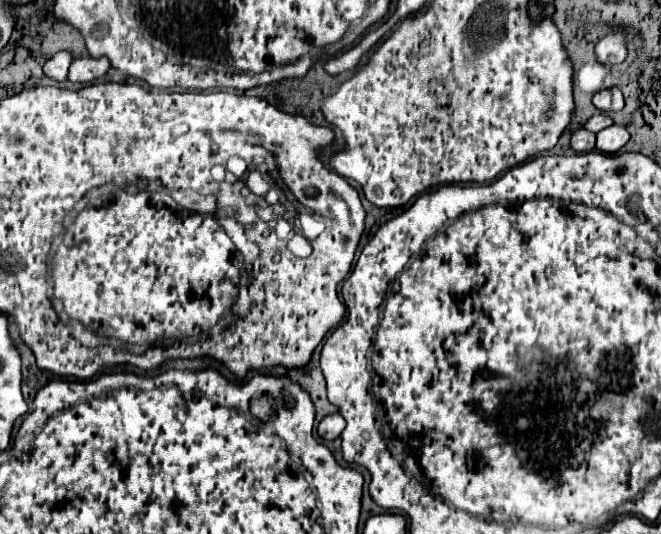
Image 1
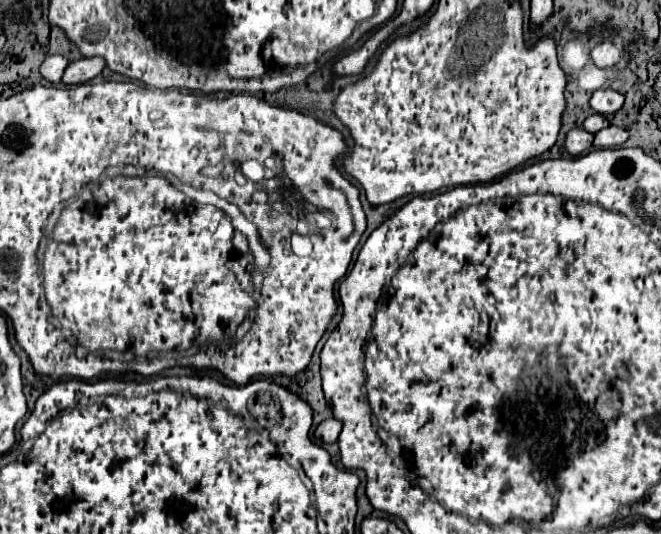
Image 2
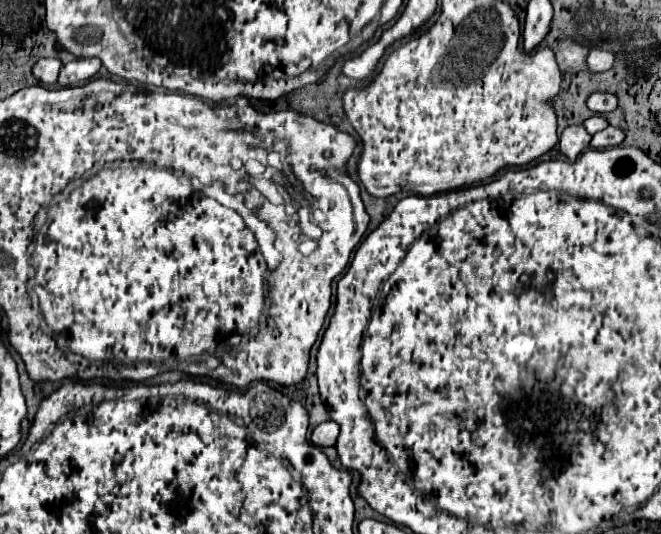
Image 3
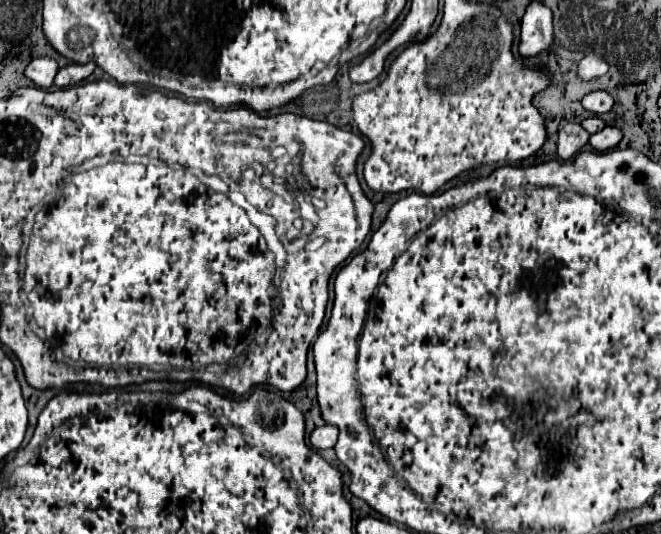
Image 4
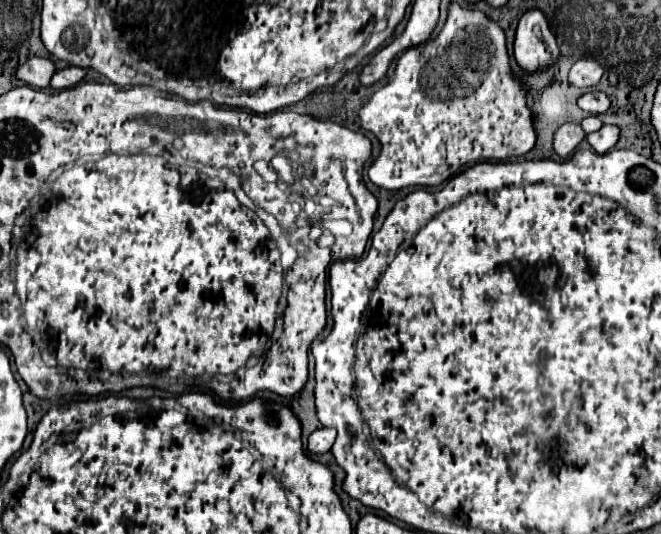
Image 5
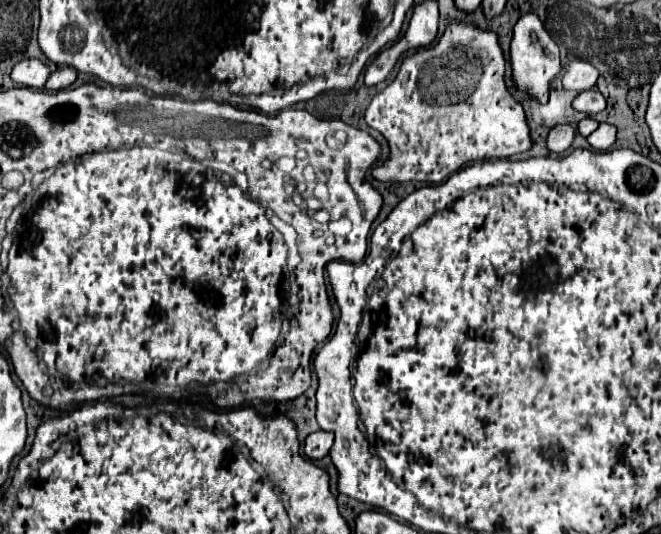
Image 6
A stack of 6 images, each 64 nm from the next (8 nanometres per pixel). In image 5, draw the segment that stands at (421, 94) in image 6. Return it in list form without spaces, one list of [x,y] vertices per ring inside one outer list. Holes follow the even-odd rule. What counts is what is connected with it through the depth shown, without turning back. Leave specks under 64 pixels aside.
[[[450,2],[448,6],[448,18],[444,22],[444,28],[442,32],[434,38],[434,40],[428,40],[424,44],[418,44],[418,46],[412,46],[408,48],[396,62],[396,68],[394,68],[394,78],[382,86],[378,92],[374,92],[370,96],[370,100],[360,108],[358,116],[360,116],[360,126],[368,132],[372,132],[378,142],[380,142],[380,156],[370,164],[368,168],[368,178],[372,180],[372,184],[376,184],[378,188],[384,188],[384,190],[400,190],[400,188],[406,188],[406,186],[440,186],[442,182],[446,182],[450,176],[458,174],[462,166],[470,166],[470,164],[478,164],[478,162],[490,162],[490,160],[496,160],[496,162],[504,162],[508,158],[518,158],[518,156],[524,156],[526,152],[530,152],[536,144],[536,132],[534,132],[534,114],[532,110],[528,108],[526,104],[526,92],[528,92],[528,86],[524,86],[514,74],[512,74],[512,66],[510,66],[510,56],[508,56],[508,48],[506,48],[506,34],[504,30],[494,22],[490,20],[484,12],[480,10],[472,10],[472,8],[462,8],[458,2]]]

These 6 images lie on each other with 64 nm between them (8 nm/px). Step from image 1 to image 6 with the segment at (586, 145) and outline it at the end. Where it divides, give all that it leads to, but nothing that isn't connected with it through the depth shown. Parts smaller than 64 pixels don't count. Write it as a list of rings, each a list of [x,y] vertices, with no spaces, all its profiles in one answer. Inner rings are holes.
[[[570,124],[554,126],[550,130],[550,134],[548,134],[548,148],[550,148],[550,152],[554,152],[554,154],[566,152],[572,146],[574,136],[576,136],[576,130]]]

